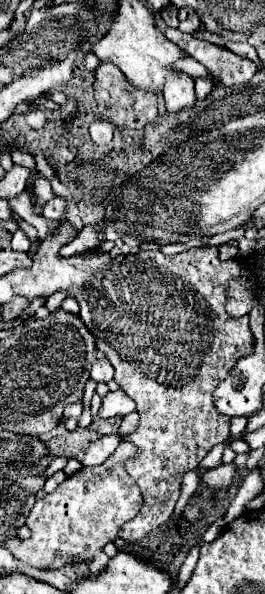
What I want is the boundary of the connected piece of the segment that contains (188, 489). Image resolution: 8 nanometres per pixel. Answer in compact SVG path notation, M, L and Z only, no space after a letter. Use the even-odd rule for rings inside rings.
M196 469L187 472L182 477L180 497L175 505L173 516L170 519L171 523L177 523L181 512L183 512L183 508L187 505L191 495L196 491L198 484L199 481Z

